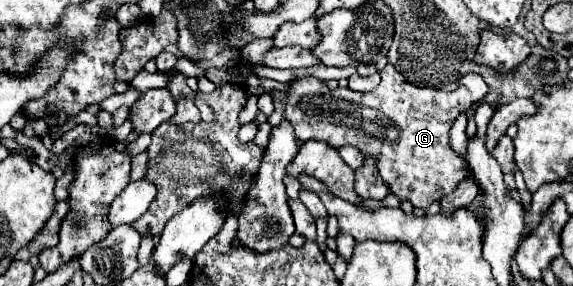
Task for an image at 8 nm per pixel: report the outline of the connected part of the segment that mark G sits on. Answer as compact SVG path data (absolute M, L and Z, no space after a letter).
M386 64L380 76L382 82L372 92L354 92L350 88L330 90L318 78L294 80L288 88L284 118L292 122L302 142L324 140L334 148L350 144L364 156L376 156L380 176L390 190L400 200L408 200L416 208L426 208L452 192L468 176L466 160L452 150L448 132L460 112L466 112L488 94L488 84L480 74L466 74L454 92L432 90L406 82L392 64Z

